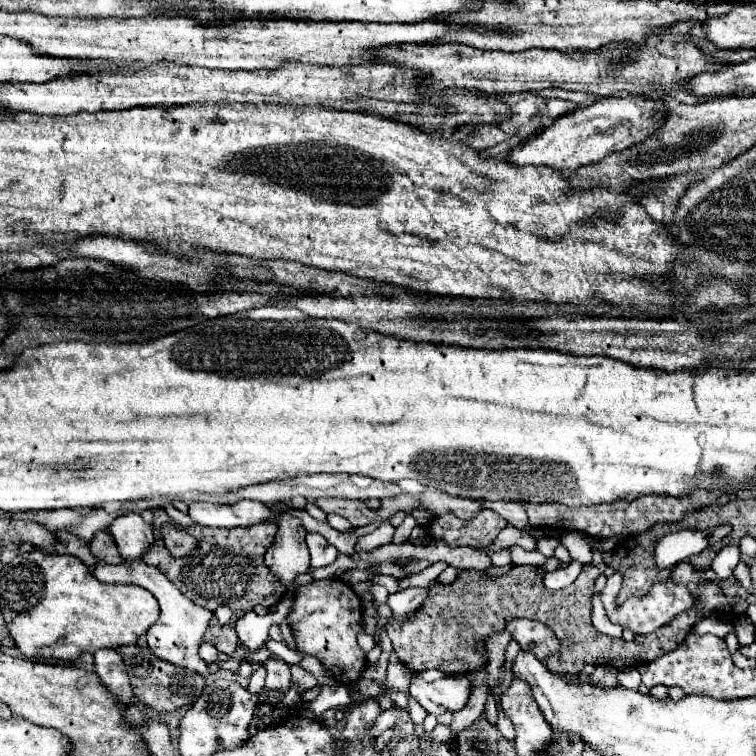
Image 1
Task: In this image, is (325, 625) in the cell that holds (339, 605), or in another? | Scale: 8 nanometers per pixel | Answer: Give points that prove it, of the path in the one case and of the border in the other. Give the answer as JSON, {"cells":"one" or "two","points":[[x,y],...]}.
{"cells":"one","points":[[331,614]]}

